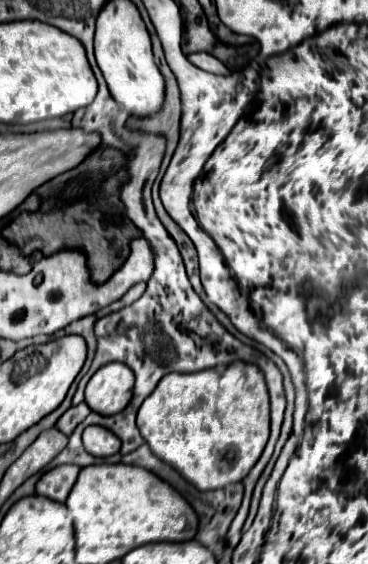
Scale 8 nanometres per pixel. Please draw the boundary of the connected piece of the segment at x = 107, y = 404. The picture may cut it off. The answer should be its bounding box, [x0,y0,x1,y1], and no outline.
[86,362,134,416]

